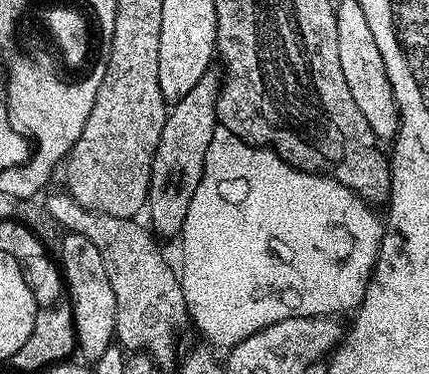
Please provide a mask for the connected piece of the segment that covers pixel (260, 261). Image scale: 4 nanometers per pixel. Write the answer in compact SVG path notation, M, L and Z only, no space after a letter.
M217 129L214 131L212 136L212 144L208 144L208 156L204 160L204 172L202 173L202 179L200 184L196 188L196 196L192 196L192 204L188 204L188 216L184 220L184 228L180 235L180 243L182 242L182 266L180 265L180 277L182 279L182 291L184 292L184 300L186 301L186 312L189 321L194 322L194 326L203 334L205 341L209 343L211 347L219 348L218 346L223 346L223 348L229 348L240 344L240 340L244 340L248 336L252 336L256 332L260 332L264 328L268 328L268 324L276 324L280 320L288 320L289 318L299 318L300 316L312 316L313 318L319 316L329 315L331 312L338 312L334 310L350 310L353 311L355 308L361 306L362 297L366 291L366 286L370 282L370 273L374 270L374 265L378 259L378 250L382 247L382 231L384 229L383 219L380 217L373 205L367 202L365 198L360 195L355 194L353 190L350 190L344 184L340 184L331 178L329 174L324 174L321 172L315 172L313 170L297 170L295 166L290 166L287 164L280 155L274 150L271 150L265 146L251 146L250 143L240 140L232 132L228 132L224 129Z

